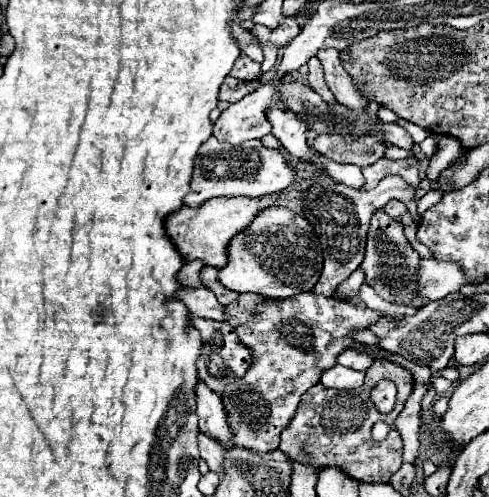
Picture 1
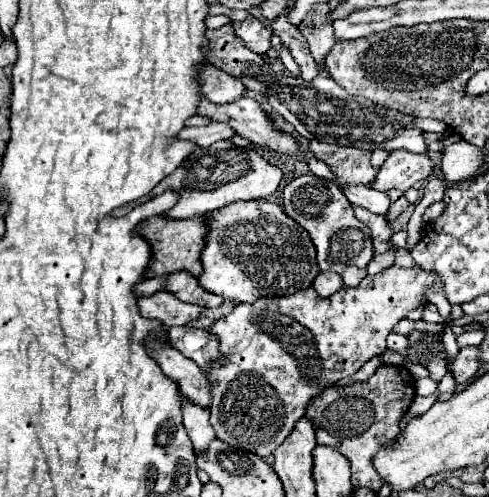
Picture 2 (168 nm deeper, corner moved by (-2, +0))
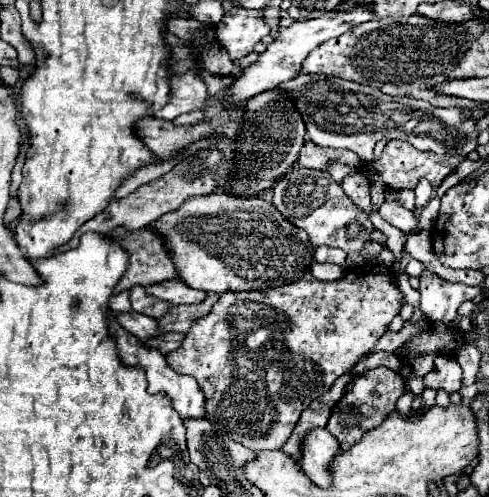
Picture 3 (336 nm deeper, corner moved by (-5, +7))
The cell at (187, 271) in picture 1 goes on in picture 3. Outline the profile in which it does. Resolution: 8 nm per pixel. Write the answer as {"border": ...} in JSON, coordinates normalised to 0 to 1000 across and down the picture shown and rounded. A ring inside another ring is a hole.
{"border":[[[245,588],[245,592],[229,596],[229,600],[225,600],[225,608],[221,608],[221,616],[225,616],[225,624],[229,624],[233,632],[241,632],[241,628],[258,628],[258,624],[266,620],[262,588]]]}

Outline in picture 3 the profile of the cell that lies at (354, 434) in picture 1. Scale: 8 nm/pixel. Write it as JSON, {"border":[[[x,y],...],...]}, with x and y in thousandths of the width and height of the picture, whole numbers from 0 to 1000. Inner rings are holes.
{"border":[[[785,736],[765,740],[765,744],[753,744],[753,748],[728,757],[716,769],[703,801],[683,817],[667,865],[675,865],[675,873],[687,877],[687,885],[695,889],[695,901],[699,905],[712,905],[728,889],[736,889],[736,881],[753,865],[777,857],[789,845],[789,837],[798,829],[806,829],[810,805],[822,793],[826,793],[826,765],[810,748],[802,748],[802,744],[785,740]]]}

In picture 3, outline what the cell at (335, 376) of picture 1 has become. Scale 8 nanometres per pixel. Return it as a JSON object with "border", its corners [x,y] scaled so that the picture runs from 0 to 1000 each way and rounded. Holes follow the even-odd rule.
{"border":[[[769,708],[769,712],[757,712],[753,720],[744,720],[736,732],[728,732],[720,744],[724,748],[740,748],[740,744],[761,744],[769,736],[789,736],[798,744],[818,748],[822,728],[806,712],[798,712],[798,708]]]}

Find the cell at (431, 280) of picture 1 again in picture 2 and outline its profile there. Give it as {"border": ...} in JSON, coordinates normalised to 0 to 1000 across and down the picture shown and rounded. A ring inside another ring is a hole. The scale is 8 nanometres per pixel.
{"border":[[[832,501],[808,505],[808,533],[771,553],[751,553],[730,577],[701,577],[677,598],[656,598],[640,577],[583,598],[538,598],[521,610],[489,610],[476,630],[448,642],[431,670],[452,686],[456,722],[448,738],[436,738],[427,755],[436,811],[431,811],[431,855],[448,883],[476,899],[513,907],[521,915],[554,915],[599,867],[603,851],[624,835],[632,807],[661,791],[665,779],[689,771],[701,759],[718,759],[746,726],[775,714],[787,702],[787,682],[800,662],[836,626],[865,622],[873,610],[873,581],[885,573],[890,586],[906,586],[898,553],[865,545],[845,529]]]}

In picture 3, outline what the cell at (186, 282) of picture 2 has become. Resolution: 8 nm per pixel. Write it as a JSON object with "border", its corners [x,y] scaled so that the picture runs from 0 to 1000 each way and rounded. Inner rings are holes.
{"border":[[[364,559],[335,563],[335,567],[323,567],[323,571],[307,571],[294,584],[299,584],[299,592],[307,592],[323,604],[335,604],[344,612],[405,612],[421,600],[421,588],[397,584]]]}

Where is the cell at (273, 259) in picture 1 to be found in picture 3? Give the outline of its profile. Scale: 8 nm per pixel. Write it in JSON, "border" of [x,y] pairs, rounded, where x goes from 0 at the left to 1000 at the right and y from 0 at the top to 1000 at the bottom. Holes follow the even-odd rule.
{"border":[[[458,386],[397,394],[303,459],[315,459],[348,499],[364,559],[389,579],[438,592],[605,567],[634,543],[642,523],[642,495],[630,487],[630,471],[597,455],[532,394],[483,398],[458,394]]]}

